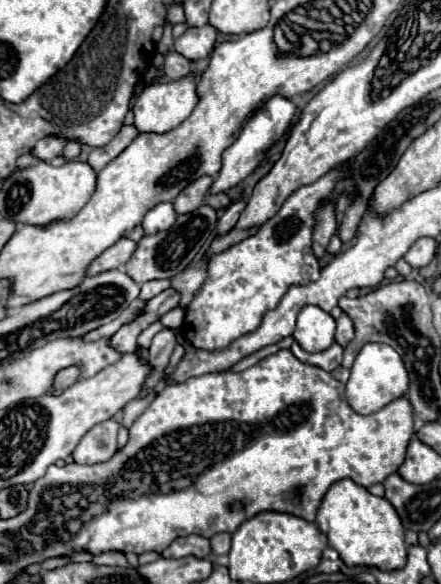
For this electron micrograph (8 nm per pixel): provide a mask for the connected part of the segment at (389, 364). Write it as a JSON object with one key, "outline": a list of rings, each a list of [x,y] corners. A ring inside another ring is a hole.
{"outline":[[[369,343],[359,351],[351,367],[351,377],[347,381],[347,401],[359,415],[371,415],[391,401],[403,397],[407,393],[407,387],[409,375],[399,353],[385,343]]]}

